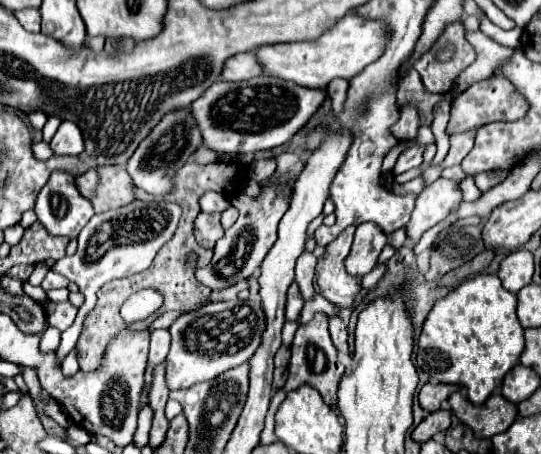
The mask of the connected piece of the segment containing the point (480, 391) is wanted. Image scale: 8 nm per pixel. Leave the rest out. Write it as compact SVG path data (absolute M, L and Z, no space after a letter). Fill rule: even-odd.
M478 274L468 282L456 286L446 298L434 304L418 338L416 364L436 382L464 386L468 390L468 398L472 404L484 404L488 396L500 388L504 374L508 374L508 370L512 370L512 366L518 364L522 350L524 328L516 318L516 296L502 286L498 276Z

